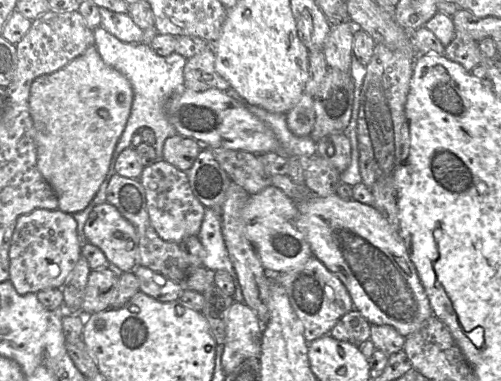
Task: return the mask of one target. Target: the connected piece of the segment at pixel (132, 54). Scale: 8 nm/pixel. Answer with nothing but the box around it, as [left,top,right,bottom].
[73,26,187,240]

